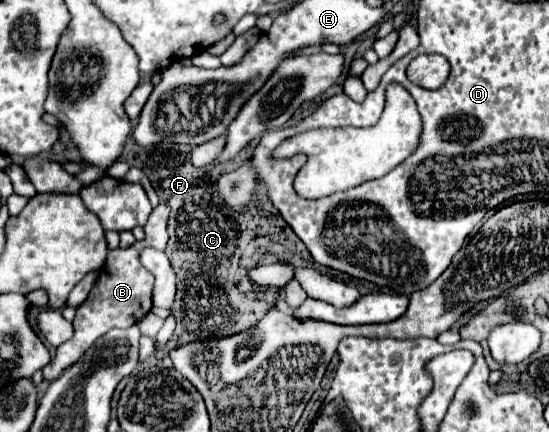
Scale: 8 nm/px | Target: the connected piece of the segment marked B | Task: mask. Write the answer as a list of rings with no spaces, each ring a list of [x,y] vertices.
[[[158,204],[146,226],[144,234],[146,238],[140,242],[134,242],[130,248],[116,248],[108,252],[108,262],[106,266],[98,272],[98,278],[88,294],[88,298],[78,306],[76,316],[74,316],[74,336],[58,346],[56,356],[48,366],[42,368],[44,380],[56,380],[64,368],[74,364],[100,336],[104,336],[110,328],[130,328],[136,322],[140,322],[150,310],[152,310],[152,292],[154,292],[154,276],[140,264],[140,252],[148,246],[164,250],[168,244],[168,204]]]

